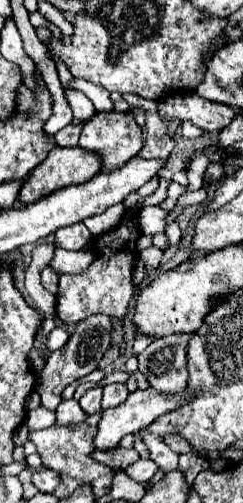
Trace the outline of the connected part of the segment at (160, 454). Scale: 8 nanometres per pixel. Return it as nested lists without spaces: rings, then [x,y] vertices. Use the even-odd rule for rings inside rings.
[[[147,429],[141,431],[141,437],[145,441],[145,445],[149,447],[149,453],[151,453],[151,459],[159,465],[159,469],[169,475],[171,471],[177,469],[177,453],[173,453],[165,443],[163,439],[151,435]]]

